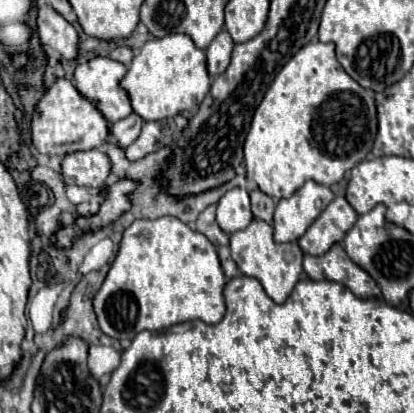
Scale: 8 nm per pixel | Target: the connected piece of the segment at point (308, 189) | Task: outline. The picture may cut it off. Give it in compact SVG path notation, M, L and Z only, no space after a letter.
M309 180L291 198L279 200L273 216L275 242L297 242L333 198L331 188Z

